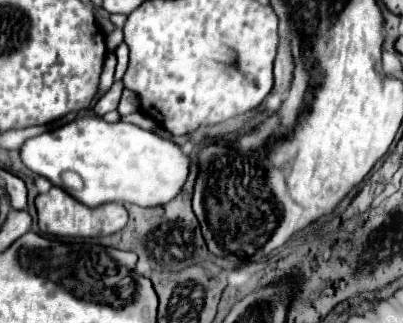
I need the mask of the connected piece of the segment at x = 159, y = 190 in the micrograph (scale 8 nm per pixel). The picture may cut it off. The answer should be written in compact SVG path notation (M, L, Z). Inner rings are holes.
M90 115L66 123L24 141L20 147L22 163L36 175L50 179L88 207L108 201L134 203L140 207L164 205L176 197L188 177L190 159L170 139L144 131L138 125L118 121L106 123Z

